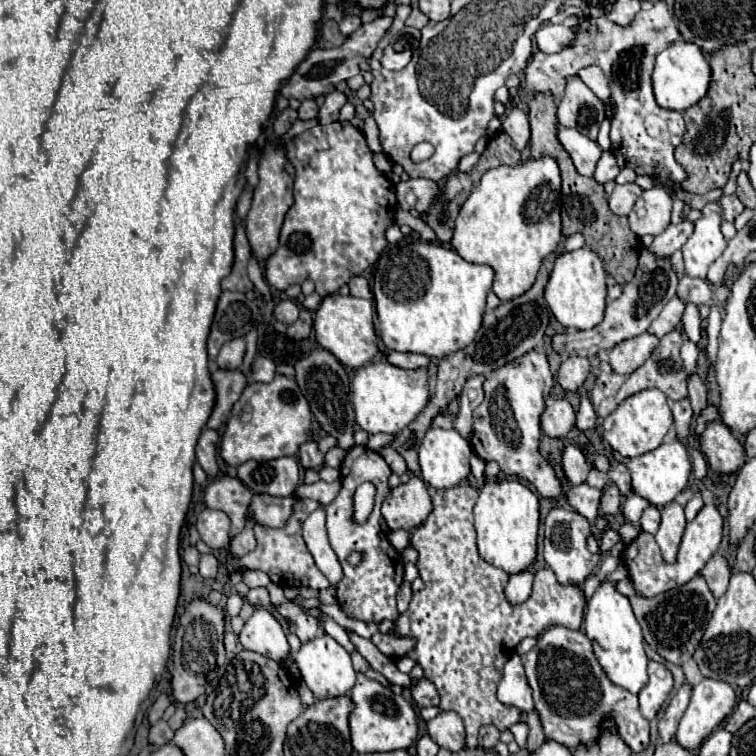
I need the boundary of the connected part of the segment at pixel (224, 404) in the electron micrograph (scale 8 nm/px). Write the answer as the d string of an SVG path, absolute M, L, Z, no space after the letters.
M215 369L211 373L211 381L215 387L215 407L211 411L207 427L217 429L221 423L227 421L233 403L241 397L241 393L245 389L245 375L239 369L235 369L235 371Z

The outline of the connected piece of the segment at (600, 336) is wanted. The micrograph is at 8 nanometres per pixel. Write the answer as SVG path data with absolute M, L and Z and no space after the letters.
M641 251L639 255L639 267L635 271L635 277L631 283L627 283L627 287L623 289L623 295L617 301L611 301L605 309L605 319L589 329L589 331L573 331L573 341L571 341L571 333L561 333L553 337L553 349L561 355L567 355L569 351L575 351L581 357L589 357L589 355L597 355L603 349L611 349L617 343L641 335L649 329L651 321L661 313L661 309L665 307L665 303L669 303L675 297L675 289L677 289L677 275L671 269L669 259L655 259L651 253Z

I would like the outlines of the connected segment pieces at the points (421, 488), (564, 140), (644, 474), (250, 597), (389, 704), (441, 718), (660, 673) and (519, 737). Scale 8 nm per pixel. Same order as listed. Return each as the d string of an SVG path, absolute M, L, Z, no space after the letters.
M411 475L409 481L391 489L383 501L383 519L391 531L415 529L431 513L431 497L421 477Z
M559 127L559 141L565 147L565 151L571 155L577 171L585 177L591 177L595 173L595 163L599 161L601 149L595 141L587 139L585 135L581 135L575 129L567 129L567 127Z
M681 441L661 443L655 451L649 451L639 457L625 458L616 451L613 451L612 454L617 461L627 463L631 477L633 477L635 493L645 497L655 507L663 507L663 505L671 503L687 487L687 481L691 475L691 459L689 459L687 447Z
M259 587L259 589L249 589L249 593L245 595L245 599L247 599L253 607L265 607L265 609L271 607L269 593L267 593L267 589L263 589L263 587Z
M357 673L357 683L349 693L353 711L349 715L349 729L353 749L357 753L373 753L373 751L395 751L409 749L409 745L417 739L417 715L411 703L403 699L403 695L383 687L381 683L367 679L363 673Z
M439 711L439 715L427 723L427 731L439 747L449 751L461 751L465 747L465 729L455 711Z
M649 661L649 681L639 691L639 711L645 719L655 719L661 705L667 701L673 689L673 675L671 671L657 661Z
M517 723L511 727L510 731L520 748L527 747L528 726L525 723Z

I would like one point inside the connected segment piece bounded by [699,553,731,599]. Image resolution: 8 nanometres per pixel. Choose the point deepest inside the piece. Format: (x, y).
(716, 573)

